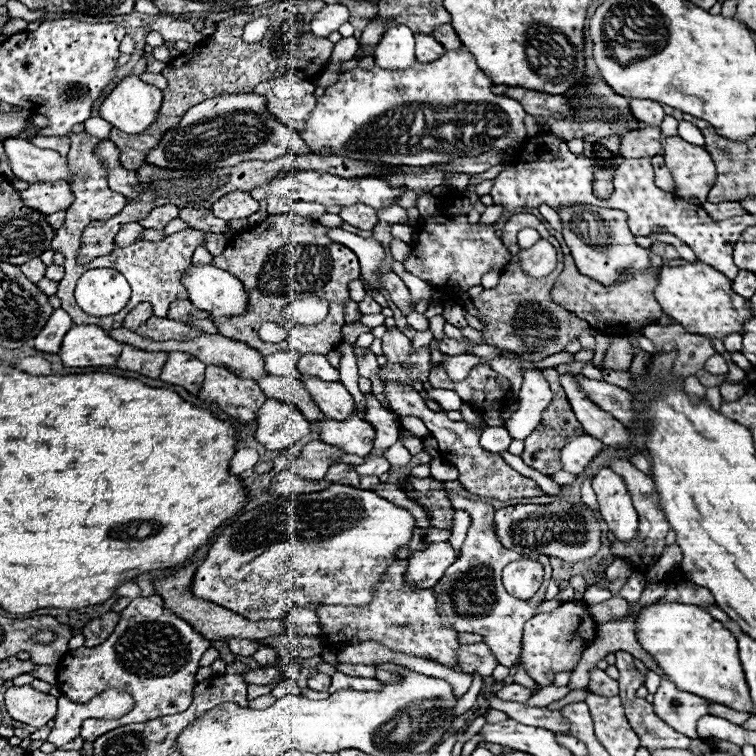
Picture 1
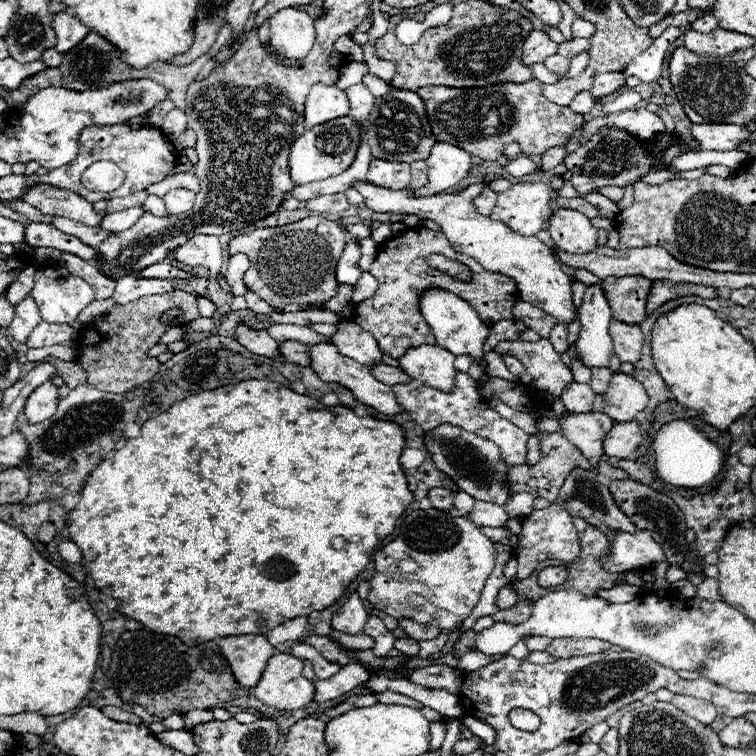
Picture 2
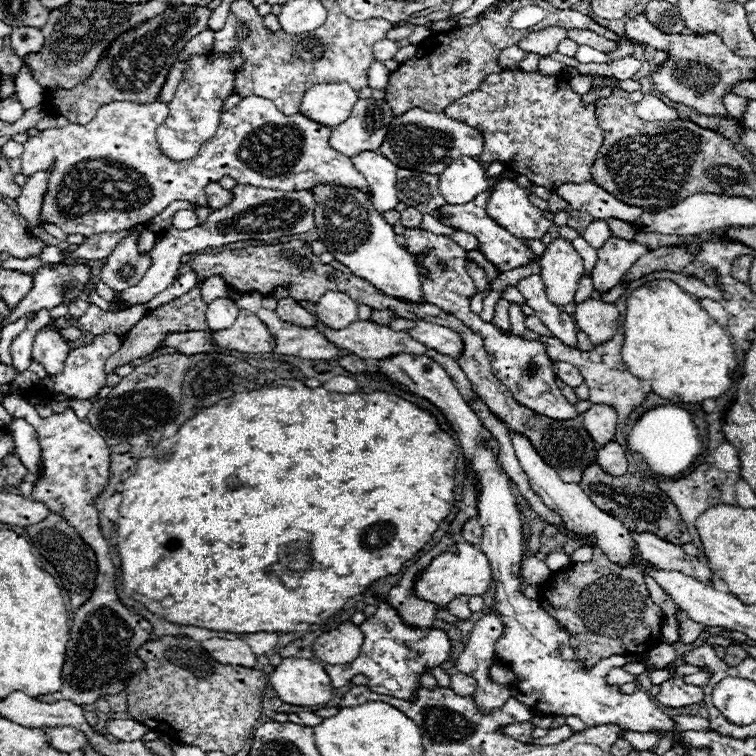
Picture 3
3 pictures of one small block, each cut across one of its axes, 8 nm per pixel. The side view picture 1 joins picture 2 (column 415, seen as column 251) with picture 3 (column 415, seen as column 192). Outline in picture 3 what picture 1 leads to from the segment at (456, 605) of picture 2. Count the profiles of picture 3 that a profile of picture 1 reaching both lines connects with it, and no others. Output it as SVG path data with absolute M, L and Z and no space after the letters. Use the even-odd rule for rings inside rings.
M456 542L448 552L442 552L424 568L416 582L414 582L414 592L418 598L426 602L434 602L438 608L446 608L448 602L454 598L466 594L466 596L482 596L492 588L492 570L488 558L482 554L482 550L474 544L468 542Z

